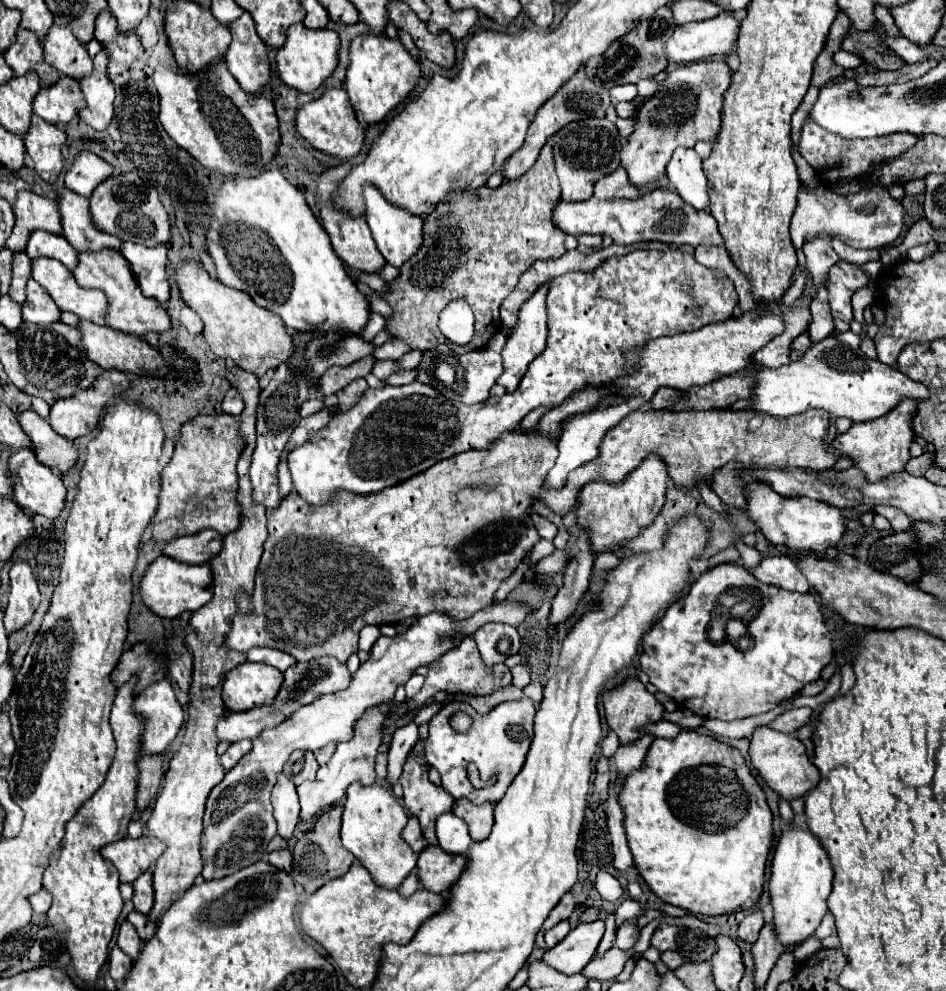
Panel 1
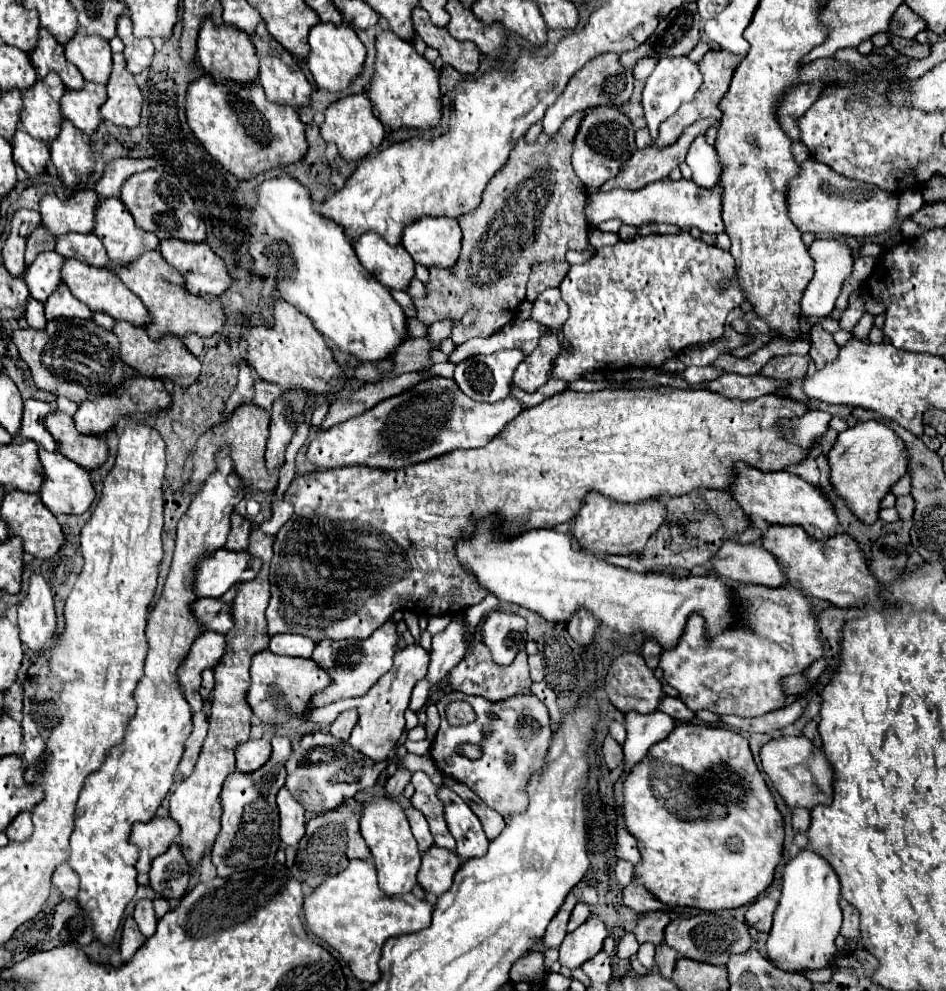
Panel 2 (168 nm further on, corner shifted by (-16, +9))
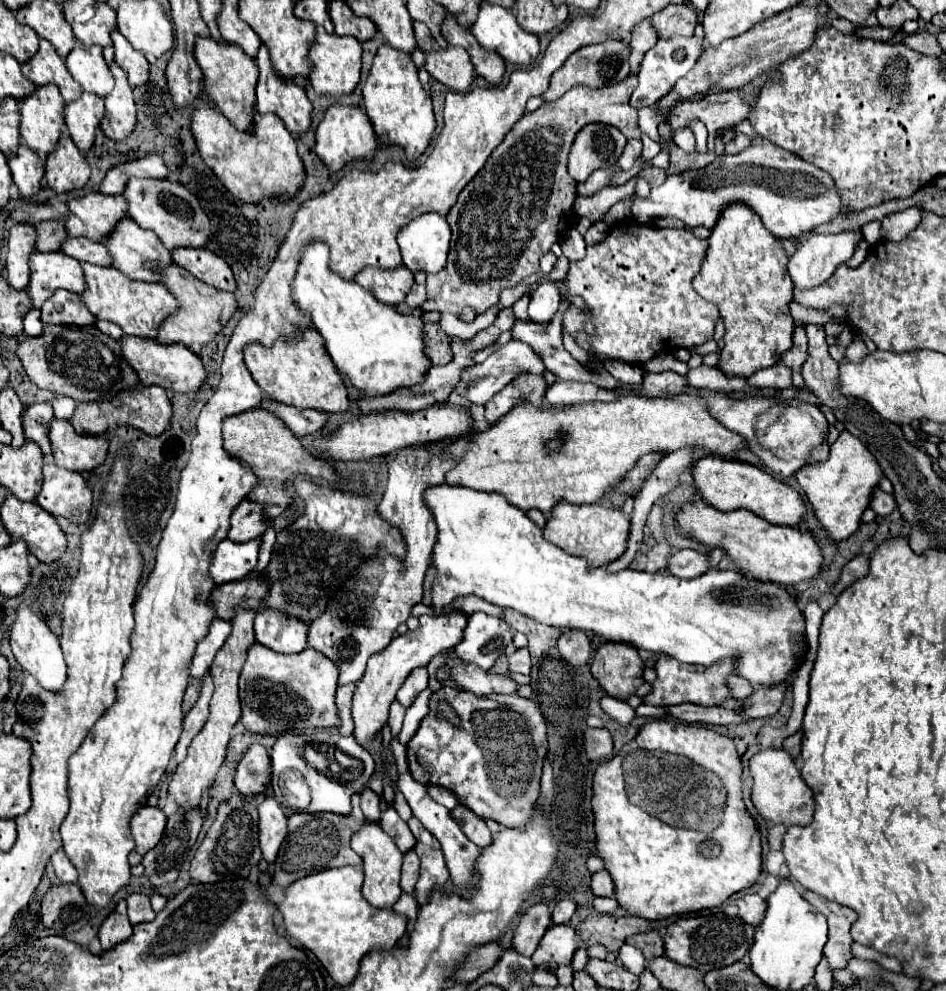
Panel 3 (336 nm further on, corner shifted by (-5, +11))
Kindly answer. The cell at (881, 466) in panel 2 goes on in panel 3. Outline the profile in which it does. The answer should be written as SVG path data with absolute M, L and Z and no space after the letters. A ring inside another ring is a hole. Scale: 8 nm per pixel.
M843 431L831 445L831 455L827 461L807 465L797 471L795 477L799 487L807 495L825 535L839 543L857 531L861 515L869 507L871 491L881 479L881 469L877 467L877 461L869 453L869 449L849 431Z

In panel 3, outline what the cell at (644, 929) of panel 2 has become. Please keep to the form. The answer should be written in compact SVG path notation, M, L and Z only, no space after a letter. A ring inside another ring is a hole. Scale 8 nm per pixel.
M649 931L649 933L643 933L643 935L633 935L627 939L629 945L635 945L643 951L645 959L653 959L653 957L659 957L663 955L663 939L659 935L659 931Z

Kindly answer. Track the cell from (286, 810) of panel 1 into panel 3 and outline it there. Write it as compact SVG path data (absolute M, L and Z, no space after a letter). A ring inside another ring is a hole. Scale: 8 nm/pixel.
M269 793L257 807L259 811L259 849L267 863L273 863L287 833L287 817Z

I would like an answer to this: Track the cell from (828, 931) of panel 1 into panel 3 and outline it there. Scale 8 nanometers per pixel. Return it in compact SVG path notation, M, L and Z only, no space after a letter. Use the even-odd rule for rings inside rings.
M803 891L803 899L807 899L817 911L821 911L829 923L829 941L825 943L825 957L833 971L845 969L847 961L853 959L851 955L851 935L849 929L857 921L857 913L845 905L829 901L813 891Z

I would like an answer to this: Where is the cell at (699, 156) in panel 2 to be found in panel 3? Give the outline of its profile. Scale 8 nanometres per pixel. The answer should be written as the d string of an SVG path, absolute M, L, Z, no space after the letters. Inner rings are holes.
M685 127L685 129L677 129L675 131L675 143L683 149L683 151L695 151L695 135L693 135L693 131L689 129L689 127Z

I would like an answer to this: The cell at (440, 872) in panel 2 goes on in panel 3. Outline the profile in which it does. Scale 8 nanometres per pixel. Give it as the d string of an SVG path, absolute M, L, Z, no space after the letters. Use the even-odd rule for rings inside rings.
M409 851L403 855L403 867L401 867L401 889L405 893L415 891L415 883L419 879L419 857L415 851Z

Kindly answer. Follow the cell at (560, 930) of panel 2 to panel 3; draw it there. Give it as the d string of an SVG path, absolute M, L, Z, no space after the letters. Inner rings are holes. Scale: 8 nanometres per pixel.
M545 903L531 905L521 915L519 925L515 927L515 933L513 933L513 939L511 939L511 949L515 949L523 957L531 957L549 925L551 925L549 907Z

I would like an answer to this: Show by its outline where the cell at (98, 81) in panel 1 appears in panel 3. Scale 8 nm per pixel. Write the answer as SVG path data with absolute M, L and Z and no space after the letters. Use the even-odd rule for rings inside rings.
M113 63L111 73L115 77L115 89L105 97L107 111L101 121L101 131L113 141L123 141L133 133L137 123L135 101L125 71Z

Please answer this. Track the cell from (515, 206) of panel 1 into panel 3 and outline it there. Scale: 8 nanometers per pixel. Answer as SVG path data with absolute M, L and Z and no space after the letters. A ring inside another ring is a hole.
M629 75L609 87L591 89L585 85L575 85L557 101L545 101L537 111L525 113L517 125L505 135L503 143L487 159L485 167L465 185L457 203L447 213L447 223L451 225L451 249L447 267L435 275L427 275L427 301L421 305L423 311L439 311L457 315L463 307L473 307L477 313L487 311L499 303L499 293L505 287L515 287L529 275L539 271L541 255L549 253L551 245L559 241L571 227L571 209L577 197L575 181L567 173L567 155L573 145L575 135L589 123L613 125L627 139L641 139L637 127L637 109L629 103L633 89L637 87L637 75Z

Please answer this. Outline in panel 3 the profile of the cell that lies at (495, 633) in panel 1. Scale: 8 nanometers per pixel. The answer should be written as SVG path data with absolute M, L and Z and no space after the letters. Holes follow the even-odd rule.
M473 613L465 627L465 637L453 653L463 663L473 663L487 671L493 667L497 657L505 653L511 639L513 633L503 619L487 613Z

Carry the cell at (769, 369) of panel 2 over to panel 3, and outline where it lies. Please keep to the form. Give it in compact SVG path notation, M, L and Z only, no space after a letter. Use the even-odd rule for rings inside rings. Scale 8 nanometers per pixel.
M795 325L793 331L793 347L781 357L781 363L785 363L785 367L789 369L801 369L801 365L807 359L807 337L805 337L805 327L803 325Z

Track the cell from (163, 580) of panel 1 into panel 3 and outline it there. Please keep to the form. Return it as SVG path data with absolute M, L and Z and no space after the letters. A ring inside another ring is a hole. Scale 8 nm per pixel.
M261 537L245 543L233 543L229 539L221 541L213 561L211 561L211 577L217 585L229 583L233 579L247 577L257 567Z

